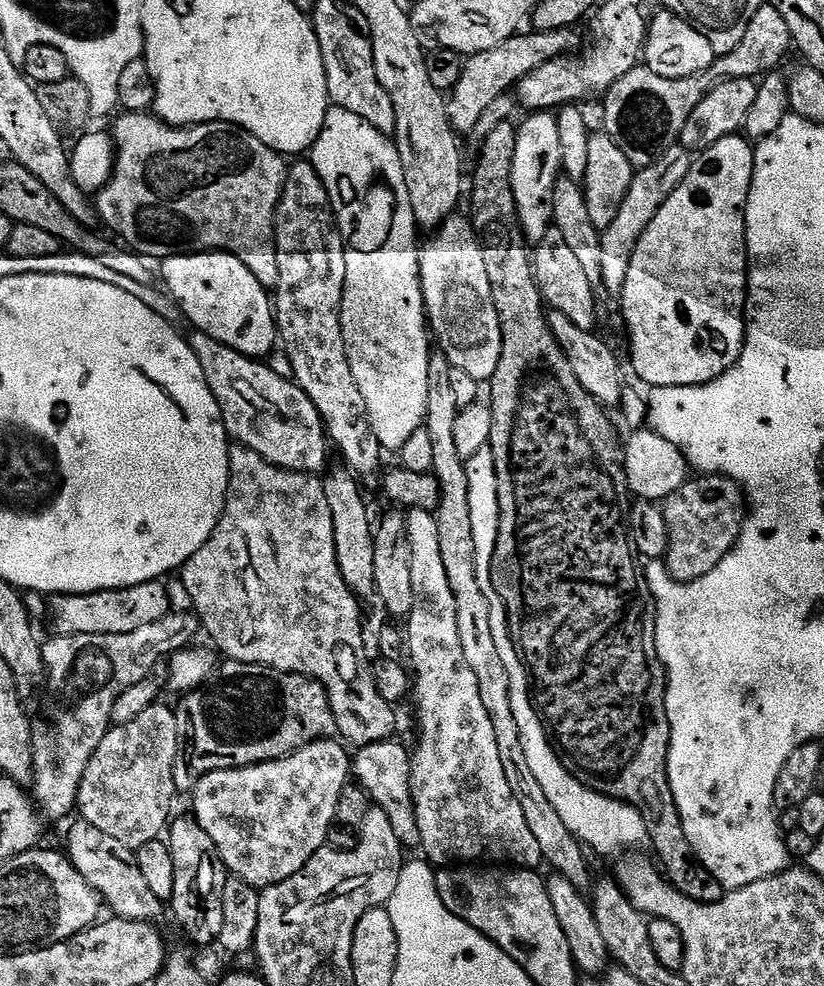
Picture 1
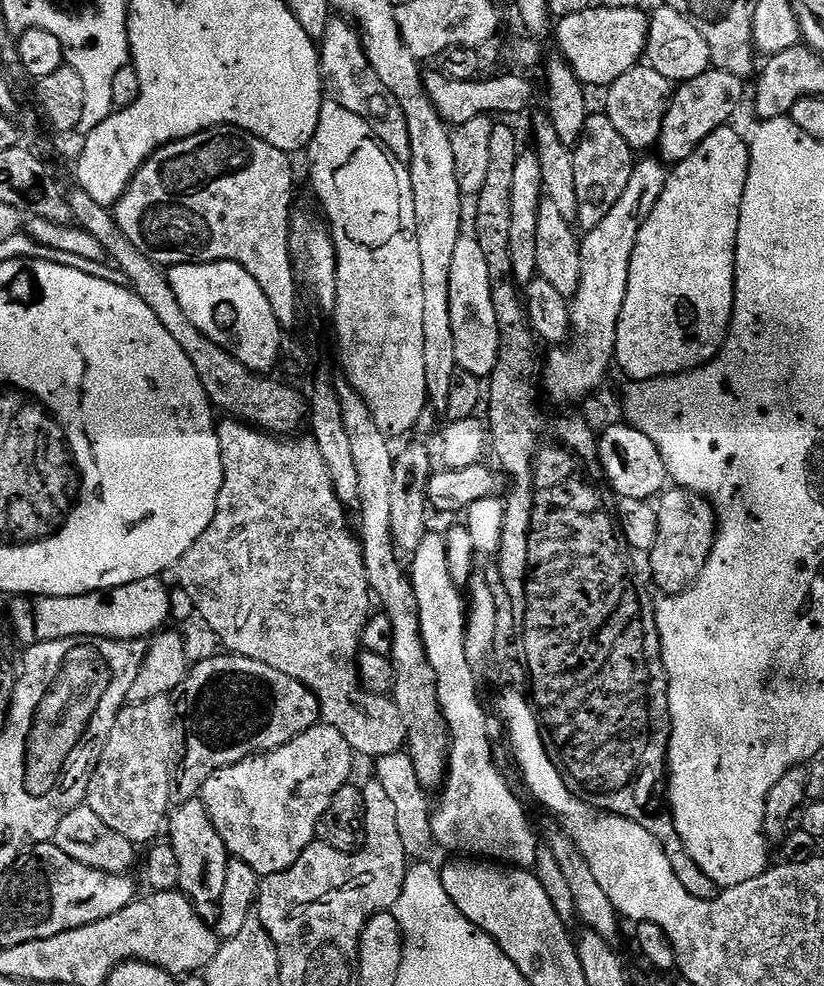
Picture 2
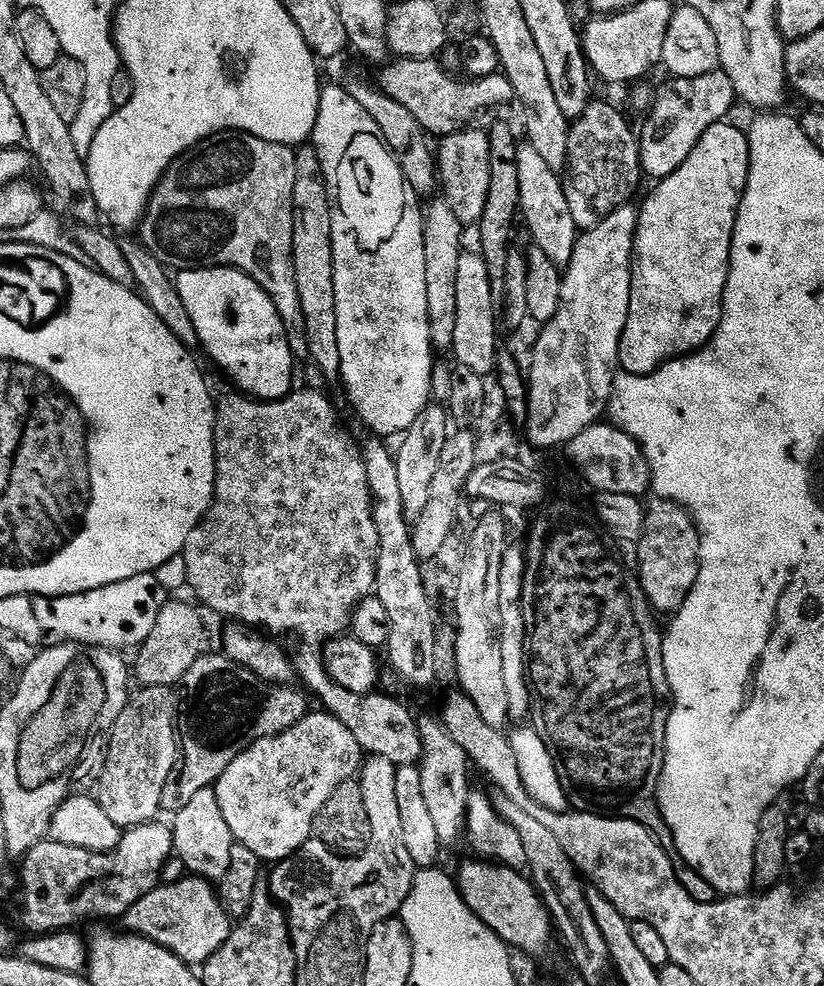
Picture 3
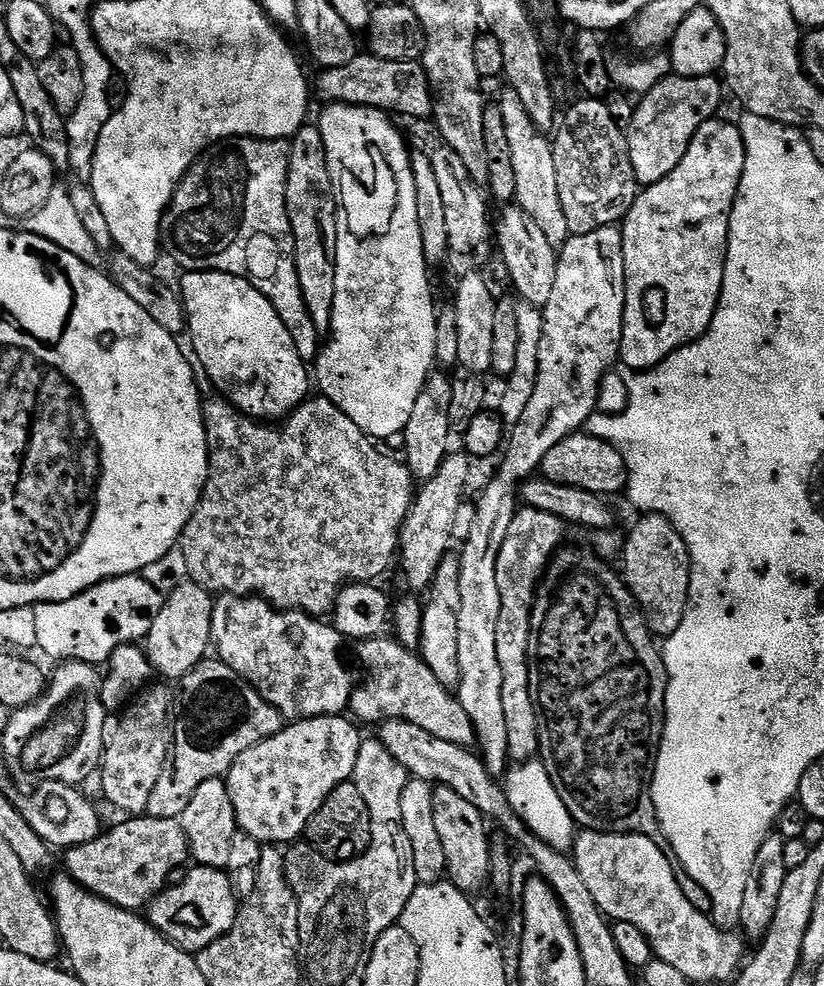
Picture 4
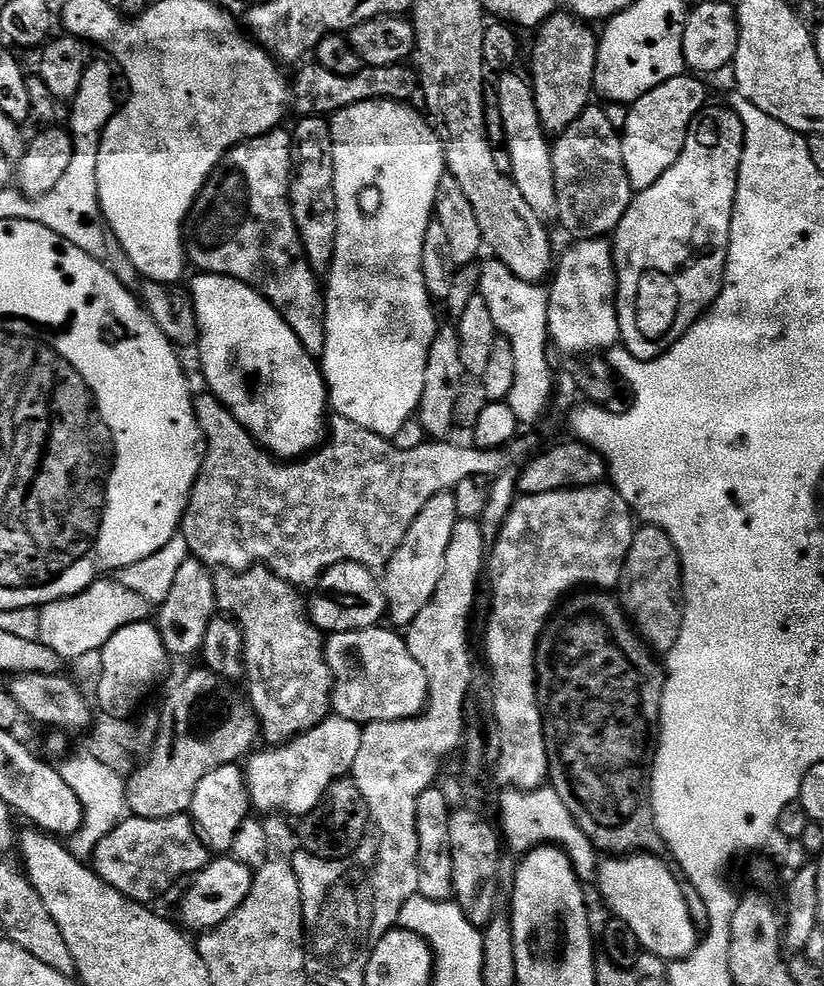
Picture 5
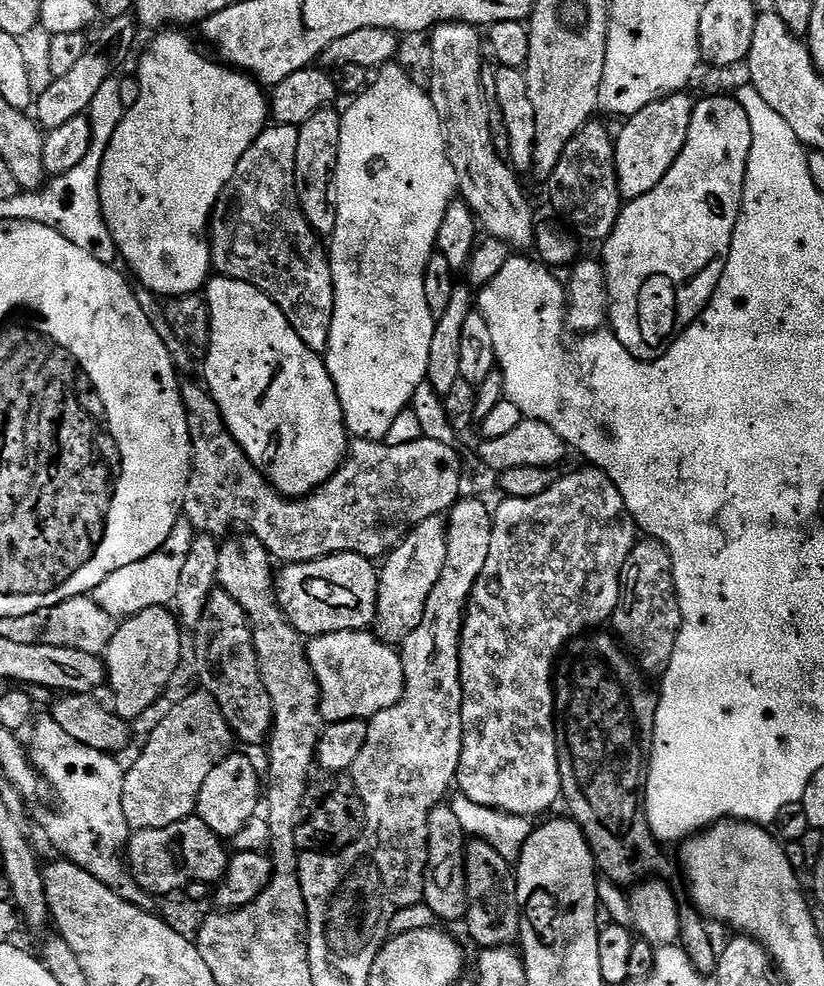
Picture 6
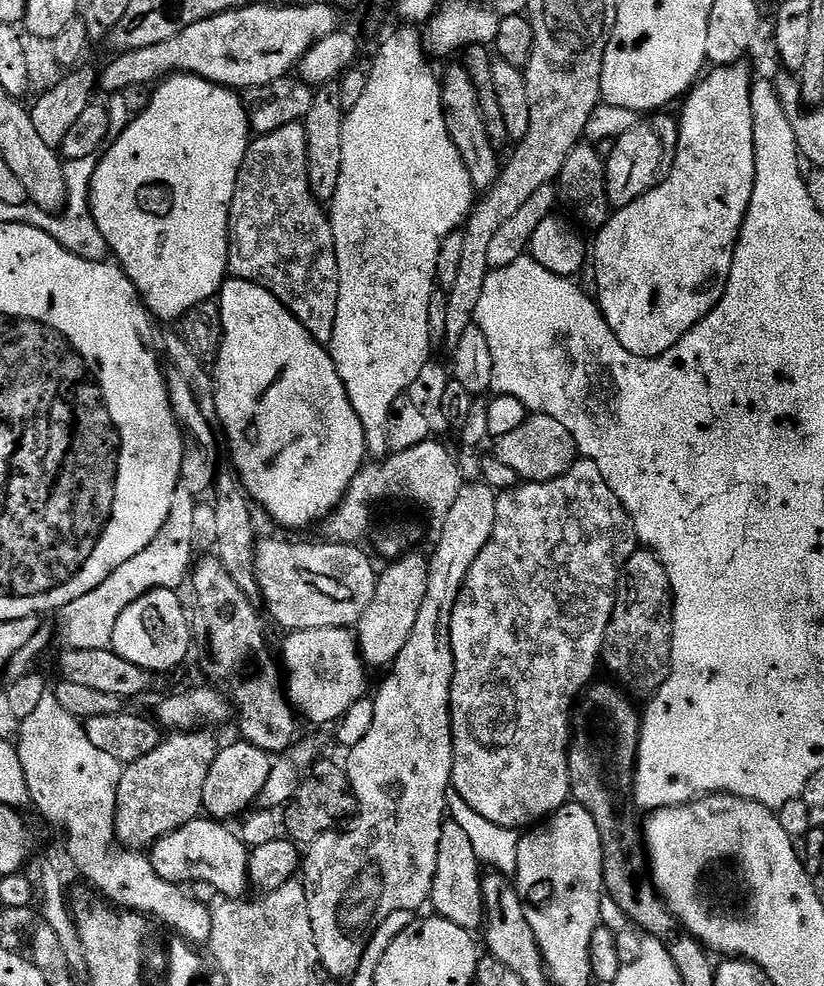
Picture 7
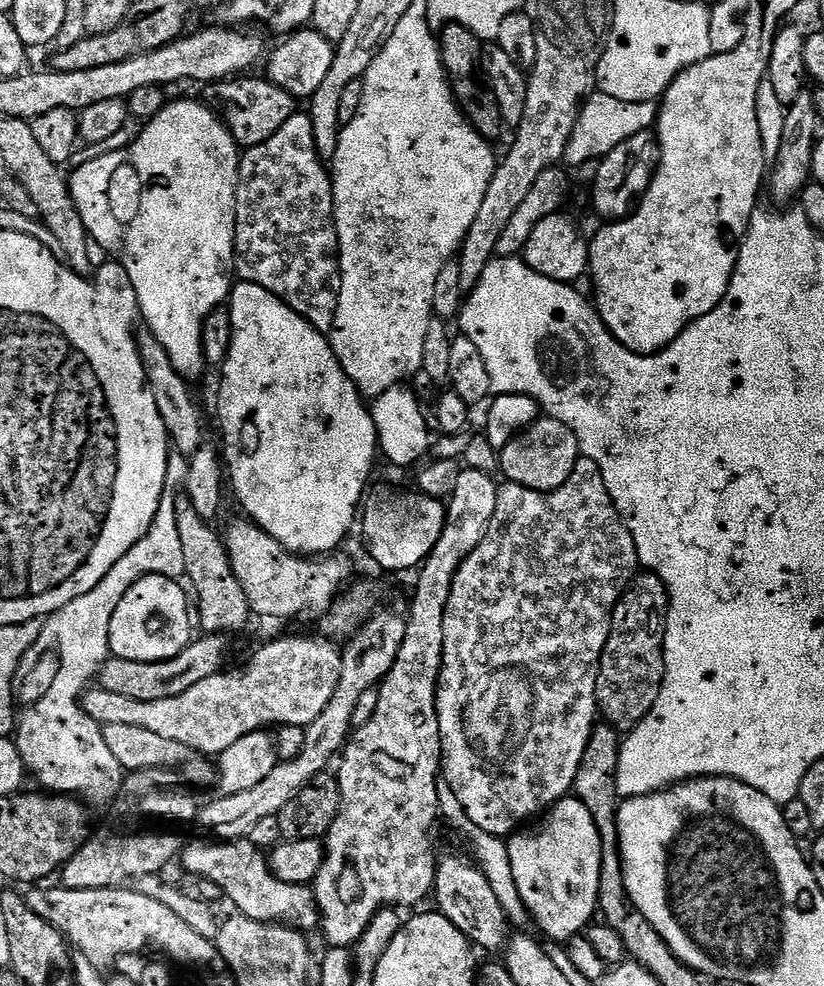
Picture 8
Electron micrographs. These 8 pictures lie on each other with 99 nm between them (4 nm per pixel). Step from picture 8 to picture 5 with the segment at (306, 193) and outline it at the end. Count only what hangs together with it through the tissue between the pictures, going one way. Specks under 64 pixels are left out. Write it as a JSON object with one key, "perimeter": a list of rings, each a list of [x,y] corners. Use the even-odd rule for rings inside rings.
{"perimeter":[[[277,130],[275,132],[267,132],[265,136],[256,136],[253,140],[242,144],[235,144],[216,169],[212,171],[212,177],[206,181],[203,190],[200,191],[200,197],[196,199],[196,205],[192,211],[188,213],[186,221],[186,260],[189,265],[192,264],[201,273],[210,276],[229,276],[238,282],[248,284],[256,292],[262,293],[264,297],[279,310],[282,318],[290,326],[290,330],[294,330],[294,334],[298,334],[298,342],[302,342],[302,346],[311,356],[323,357],[324,347],[326,346],[326,326],[324,325],[324,298],[325,293],[316,285],[318,280],[317,273],[313,272],[312,267],[308,265],[308,260],[302,255],[300,247],[300,235],[296,229],[294,222],[294,214],[292,213],[292,204],[288,201],[288,191],[290,190],[290,182],[292,181],[292,132],[286,130]]]}

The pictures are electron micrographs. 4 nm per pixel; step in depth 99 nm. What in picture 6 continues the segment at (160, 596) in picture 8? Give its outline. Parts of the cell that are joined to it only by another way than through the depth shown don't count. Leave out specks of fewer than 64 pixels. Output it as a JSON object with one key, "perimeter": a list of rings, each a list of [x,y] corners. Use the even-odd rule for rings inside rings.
{"perimeter":[[[168,608],[142,610],[136,616],[127,617],[117,627],[108,644],[106,667],[112,696],[116,699],[114,710],[124,720],[135,722],[175,678],[180,668],[180,655],[184,652],[180,632],[180,621]]]}

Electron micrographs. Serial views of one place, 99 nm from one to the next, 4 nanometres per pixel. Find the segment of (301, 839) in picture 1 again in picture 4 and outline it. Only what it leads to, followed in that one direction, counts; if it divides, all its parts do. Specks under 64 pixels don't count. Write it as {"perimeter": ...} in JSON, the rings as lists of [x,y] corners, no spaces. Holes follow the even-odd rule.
{"perimeter":[[[344,714],[297,720],[281,728],[278,734],[258,742],[258,746],[250,746],[250,750],[238,754],[226,777],[230,802],[234,802],[237,829],[250,834],[250,838],[262,846],[288,846],[299,841],[307,833],[310,818],[318,814],[324,799],[339,784],[347,784],[352,779],[362,743],[362,735],[355,726]]]}

